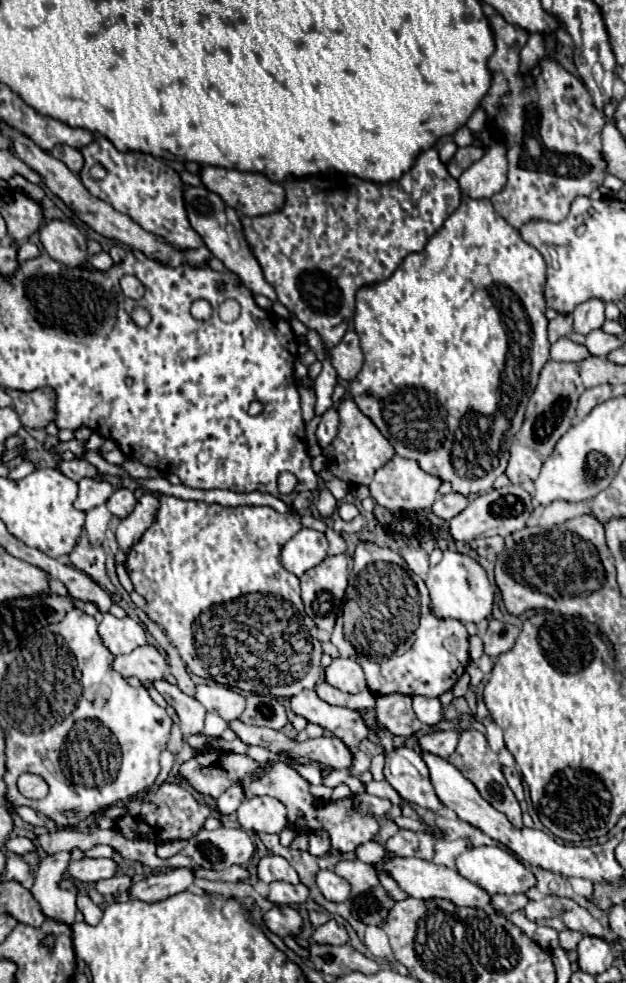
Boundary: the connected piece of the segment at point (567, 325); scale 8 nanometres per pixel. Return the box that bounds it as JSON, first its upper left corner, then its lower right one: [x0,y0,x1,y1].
[548,313,572,343]

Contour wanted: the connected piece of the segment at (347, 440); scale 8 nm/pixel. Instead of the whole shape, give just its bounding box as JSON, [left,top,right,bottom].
[324,399,394,485]

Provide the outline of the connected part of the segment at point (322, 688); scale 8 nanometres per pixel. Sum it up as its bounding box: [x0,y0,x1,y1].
[316,681,348,707]

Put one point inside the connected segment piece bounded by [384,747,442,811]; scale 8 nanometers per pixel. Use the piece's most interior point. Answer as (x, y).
(404, 770)

